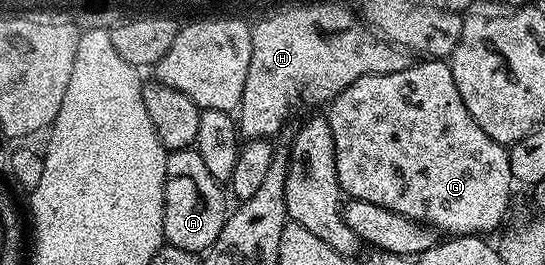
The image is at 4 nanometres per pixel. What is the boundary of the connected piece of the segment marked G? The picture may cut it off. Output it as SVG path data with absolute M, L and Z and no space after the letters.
M427 58L393 74L357 78L330 101L330 108L326 118L333 130L337 178L350 199L385 206L385 210L419 220L448 237L491 234L487 232L506 218L513 187L508 149L477 126L457 90L457 82L453 82L446 59Z

